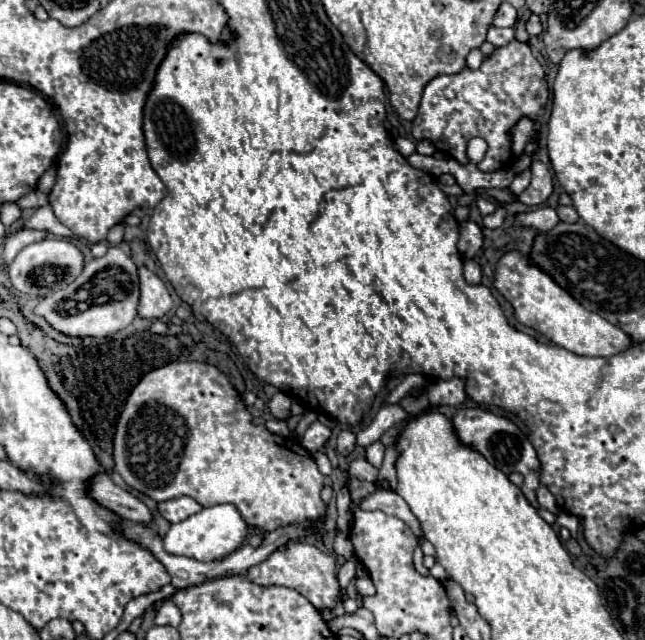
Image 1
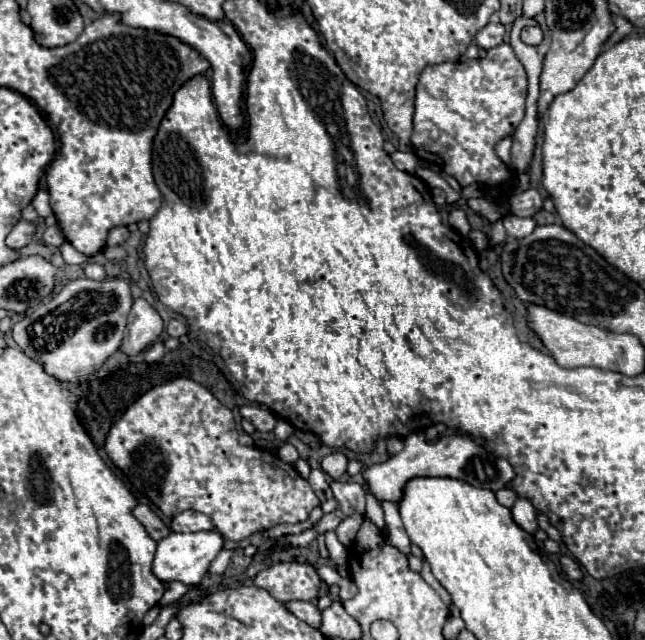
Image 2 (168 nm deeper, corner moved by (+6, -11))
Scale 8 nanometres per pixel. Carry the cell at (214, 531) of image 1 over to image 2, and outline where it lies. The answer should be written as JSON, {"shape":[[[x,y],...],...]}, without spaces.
{"shape":[[[199,530],[199,532],[187,532],[187,534],[171,532],[157,544],[153,572],[163,582],[179,580],[183,584],[199,584],[221,548],[223,548],[223,536],[217,530]]]}

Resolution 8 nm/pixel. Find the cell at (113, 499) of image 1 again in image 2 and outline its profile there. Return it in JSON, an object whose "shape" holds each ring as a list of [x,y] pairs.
{"shape":[[[137,504],[137,506],[133,508],[133,516],[145,526],[147,534],[149,534],[155,542],[159,542],[161,538],[165,538],[165,536],[169,534],[169,528],[161,522],[161,518],[159,518],[149,506]]]}

